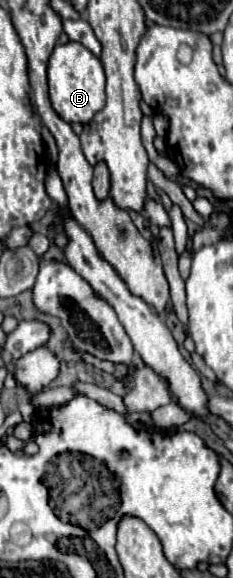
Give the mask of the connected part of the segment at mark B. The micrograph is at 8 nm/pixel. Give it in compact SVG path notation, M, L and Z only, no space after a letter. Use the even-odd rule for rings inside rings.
M69 41L65 45L57 45L49 57L47 77L51 105L67 123L87 125L105 107L105 71L101 59L81 43Z

